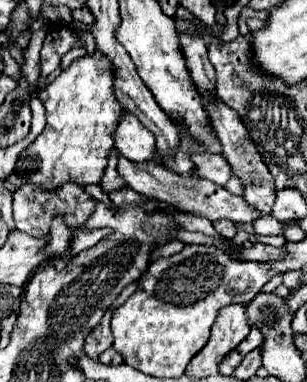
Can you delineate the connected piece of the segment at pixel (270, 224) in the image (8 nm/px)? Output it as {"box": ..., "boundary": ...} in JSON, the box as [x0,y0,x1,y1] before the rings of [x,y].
{"box":[253,216,287,236],"boundary":[[[261,216],[253,222],[253,230],[257,236],[283,236],[287,224],[283,224],[281,220],[273,218],[273,216]]]}

